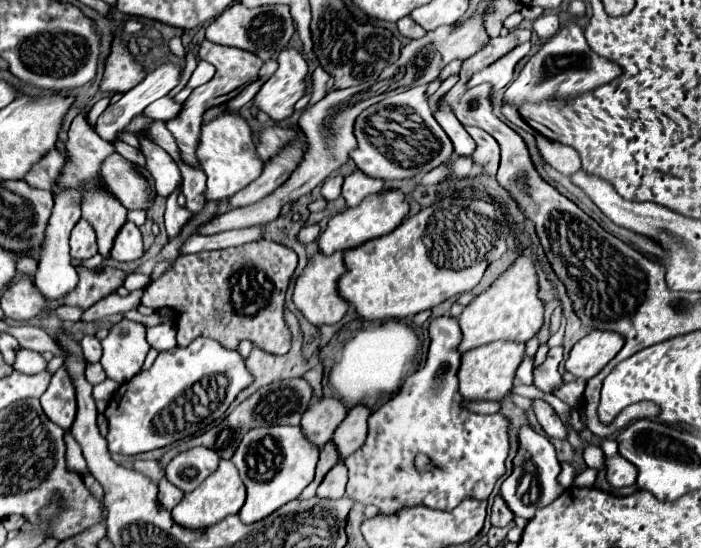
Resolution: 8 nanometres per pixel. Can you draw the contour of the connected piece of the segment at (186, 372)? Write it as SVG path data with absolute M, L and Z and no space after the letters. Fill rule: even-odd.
M196 338L188 348L174 348L172 352L162 352L154 360L152 368L136 374L130 382L122 384L116 394L110 398L110 404L104 412L108 420L108 450L112 454L142 454L156 448L164 448L172 442L192 438L202 434L214 420L224 416L236 394L252 382L248 376L246 364L238 352L228 352L222 344L216 344L212 338ZM156 418L168 418L168 430L158 432L154 426Z

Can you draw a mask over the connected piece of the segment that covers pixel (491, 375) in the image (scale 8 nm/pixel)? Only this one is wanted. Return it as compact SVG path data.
M496 340L492 344L486 344L462 354L462 364L458 370L460 394L466 400L502 400L512 388L516 368L524 358L524 348L526 348L524 342Z

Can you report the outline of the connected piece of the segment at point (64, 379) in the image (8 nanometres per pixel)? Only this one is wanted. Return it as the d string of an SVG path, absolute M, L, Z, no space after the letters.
M64 368L52 374L52 380L46 392L40 396L40 404L42 404L44 414L54 424L58 424L64 430L70 430L72 420L76 416L76 392Z

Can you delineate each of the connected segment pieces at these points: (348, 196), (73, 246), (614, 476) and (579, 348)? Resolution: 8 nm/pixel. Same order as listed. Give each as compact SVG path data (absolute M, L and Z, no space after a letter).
M354 172L348 178L344 178L344 186L342 186L342 196L346 200L348 206L358 206L366 196L376 194L382 190L382 180L364 176L362 172Z
M80 220L70 236L70 256L74 260L88 260L96 254L96 234L86 220Z
M622 456L604 458L606 464L606 480L612 488L624 488L636 484L636 466L628 464Z
M592 330L570 352L566 370L580 380L596 376L624 346L624 336L612 330Z

